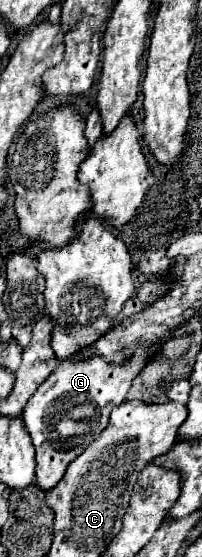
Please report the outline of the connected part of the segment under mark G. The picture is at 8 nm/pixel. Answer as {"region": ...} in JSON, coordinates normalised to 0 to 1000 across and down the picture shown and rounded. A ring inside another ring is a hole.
{"region":[[[688,610],[658,639],[609,654],[540,654],[500,639],[401,643],[391,636],[292,650],[252,675],[153,711],[104,747],[173,801],[173,855],[193,876],[223,883],[252,880],[312,858],[342,829],[371,826],[530,768],[550,743],[540,732],[619,722],[629,700],[738,643],[748,614]]]}

